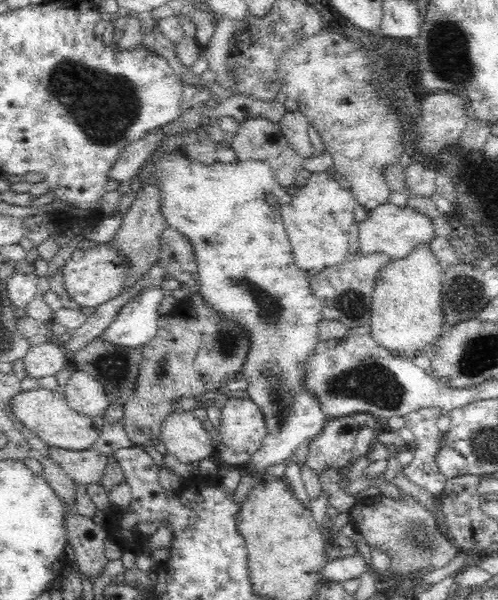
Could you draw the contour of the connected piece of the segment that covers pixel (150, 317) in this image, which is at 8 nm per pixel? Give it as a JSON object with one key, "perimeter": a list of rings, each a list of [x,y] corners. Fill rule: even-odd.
{"perimeter":[[[160,287],[144,289],[120,309],[114,323],[100,339],[127,349],[142,349],[157,335],[160,319],[158,307],[165,293]]]}

